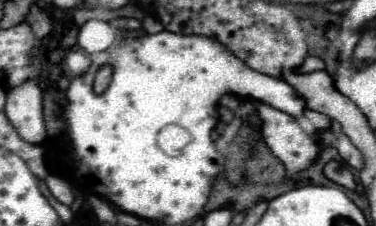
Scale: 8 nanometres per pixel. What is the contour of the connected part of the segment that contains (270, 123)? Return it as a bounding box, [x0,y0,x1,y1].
[258,103,318,175]

